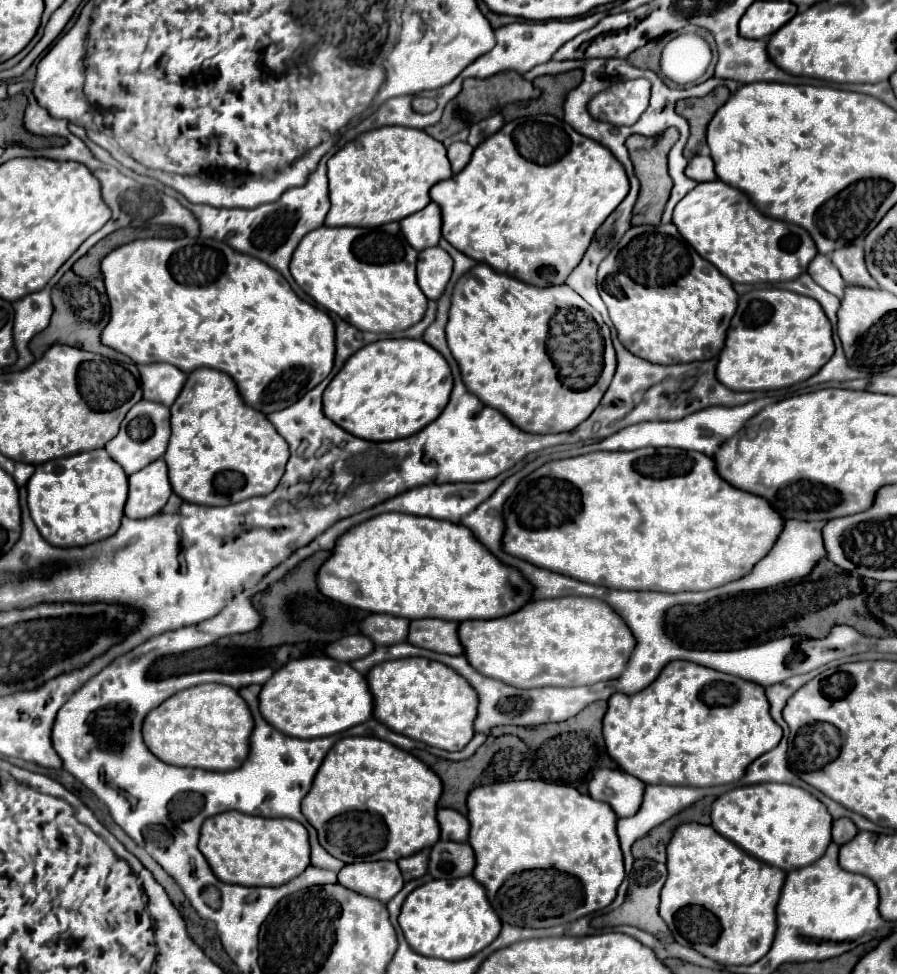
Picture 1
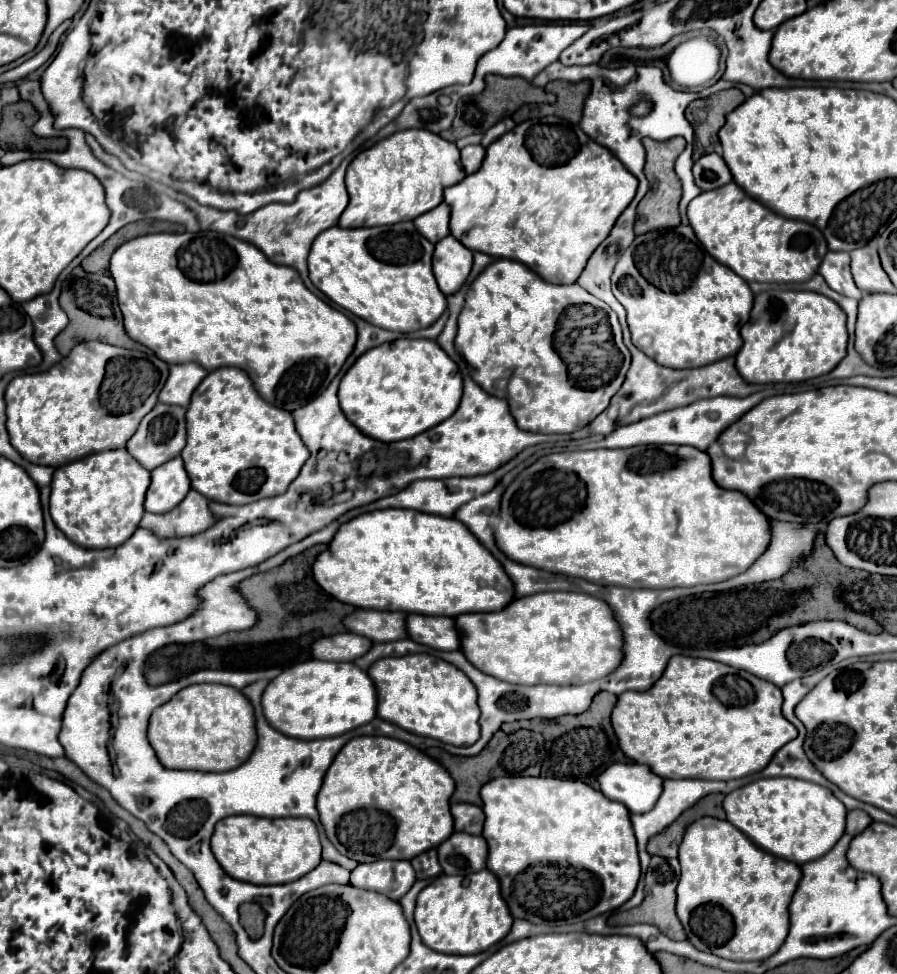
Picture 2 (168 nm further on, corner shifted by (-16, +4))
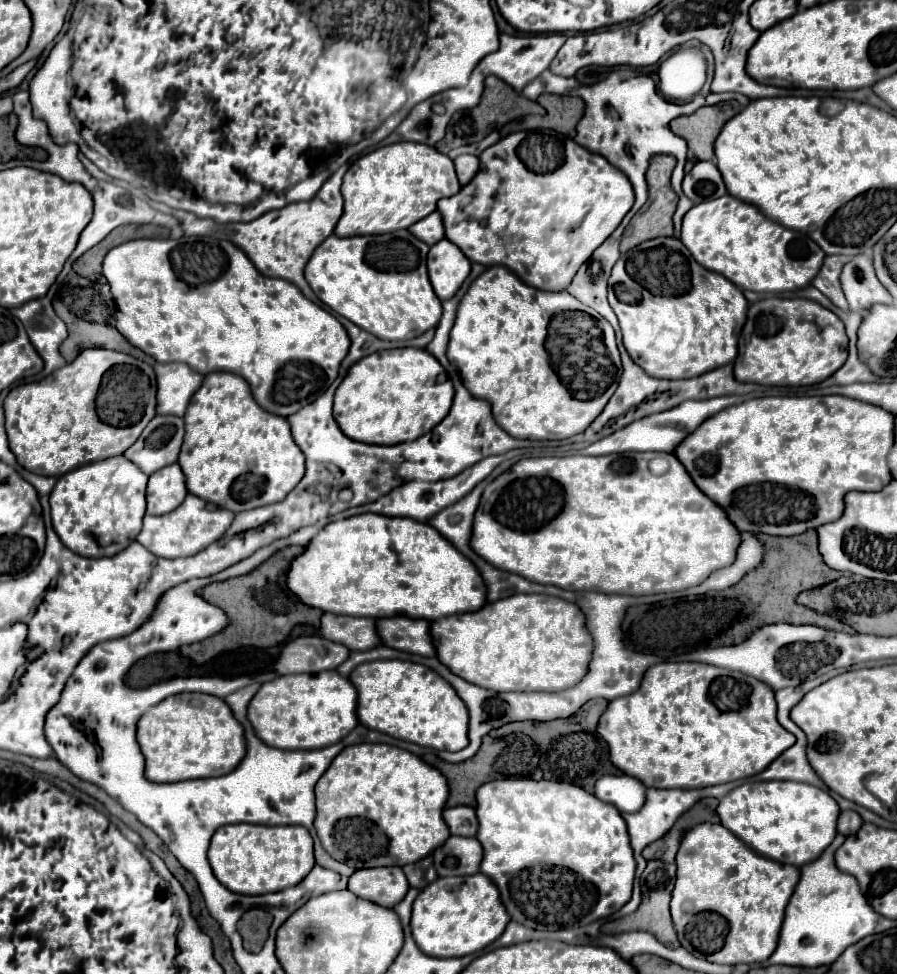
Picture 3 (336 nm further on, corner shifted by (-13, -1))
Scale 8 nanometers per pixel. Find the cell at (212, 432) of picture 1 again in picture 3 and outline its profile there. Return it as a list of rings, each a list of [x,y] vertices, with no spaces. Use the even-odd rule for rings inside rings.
[[[213,372],[205,376],[203,386],[193,394],[185,412],[185,442],[179,454],[179,466],[191,494],[231,512],[243,512],[283,500],[303,478],[305,456],[293,442],[289,422],[261,410],[249,390],[249,384],[241,376],[231,372]]]

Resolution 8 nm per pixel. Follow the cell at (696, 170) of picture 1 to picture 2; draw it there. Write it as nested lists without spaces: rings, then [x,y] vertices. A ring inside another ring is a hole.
[[[708,153],[694,163],[694,179],[702,191],[710,191],[730,183],[732,173],[718,153]]]

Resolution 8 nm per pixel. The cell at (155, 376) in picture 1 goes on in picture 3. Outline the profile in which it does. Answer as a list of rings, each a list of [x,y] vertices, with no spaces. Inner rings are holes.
[[[155,364],[157,414],[183,416],[189,398],[201,388],[203,376],[185,364]]]

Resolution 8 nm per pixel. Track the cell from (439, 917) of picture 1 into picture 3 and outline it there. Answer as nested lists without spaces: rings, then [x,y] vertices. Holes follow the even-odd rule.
[[[481,872],[471,876],[437,878],[425,886],[413,902],[411,934],[417,946],[435,958],[467,956],[497,940],[509,924],[509,914],[499,898],[497,886]]]

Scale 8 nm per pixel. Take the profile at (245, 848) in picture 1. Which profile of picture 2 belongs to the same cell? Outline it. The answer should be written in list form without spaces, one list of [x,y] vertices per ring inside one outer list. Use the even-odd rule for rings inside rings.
[[[232,815],[216,823],[212,853],[222,869],[232,877],[254,885],[292,883],[310,873],[320,861],[320,839],[312,819],[268,819],[256,815]]]

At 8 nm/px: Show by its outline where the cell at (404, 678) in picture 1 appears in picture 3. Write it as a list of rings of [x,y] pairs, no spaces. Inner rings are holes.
[[[375,660],[357,666],[349,680],[359,694],[357,718],[363,726],[435,750],[457,752],[469,744],[467,708],[455,690],[433,670],[405,660]]]

